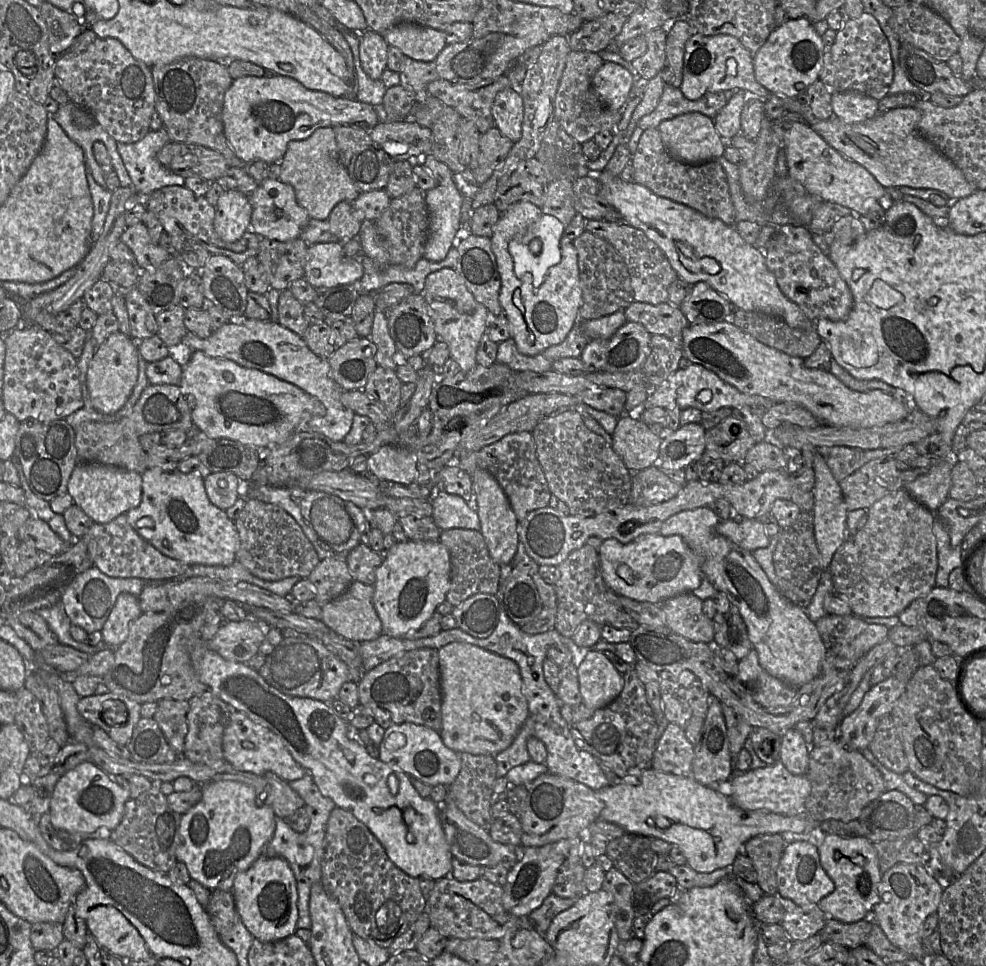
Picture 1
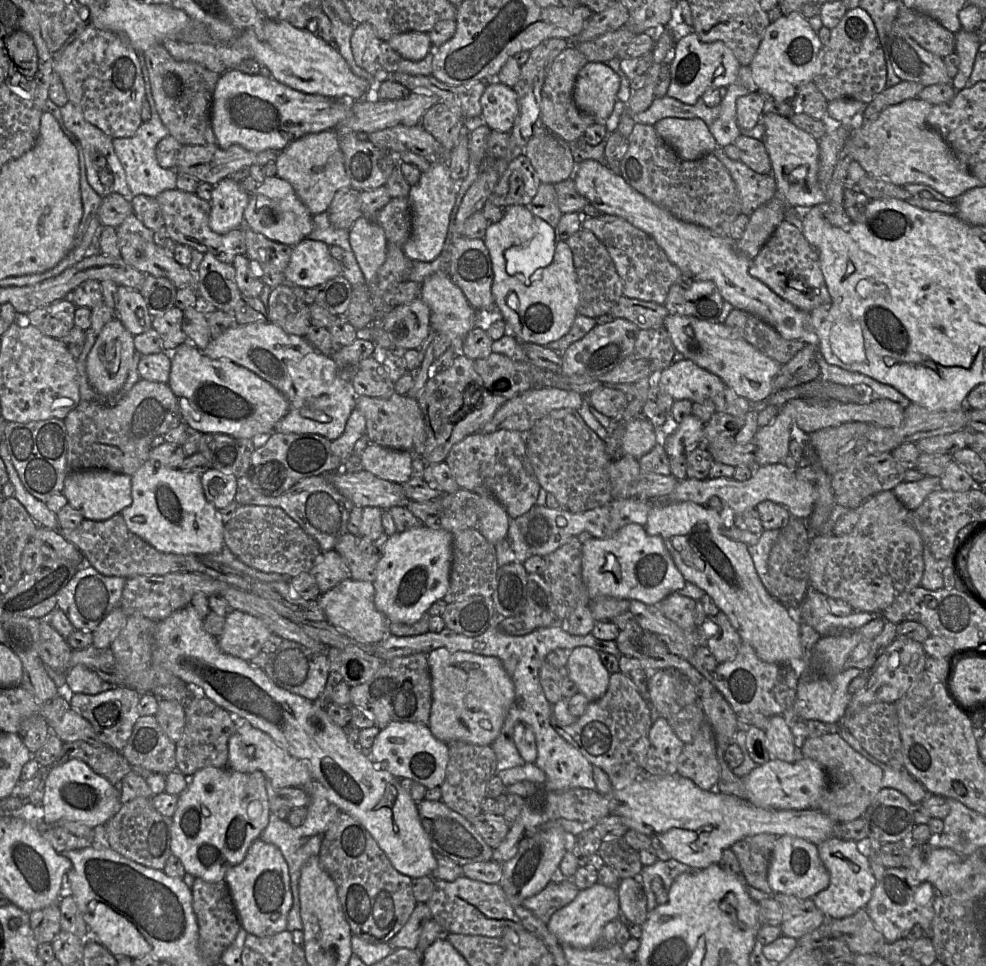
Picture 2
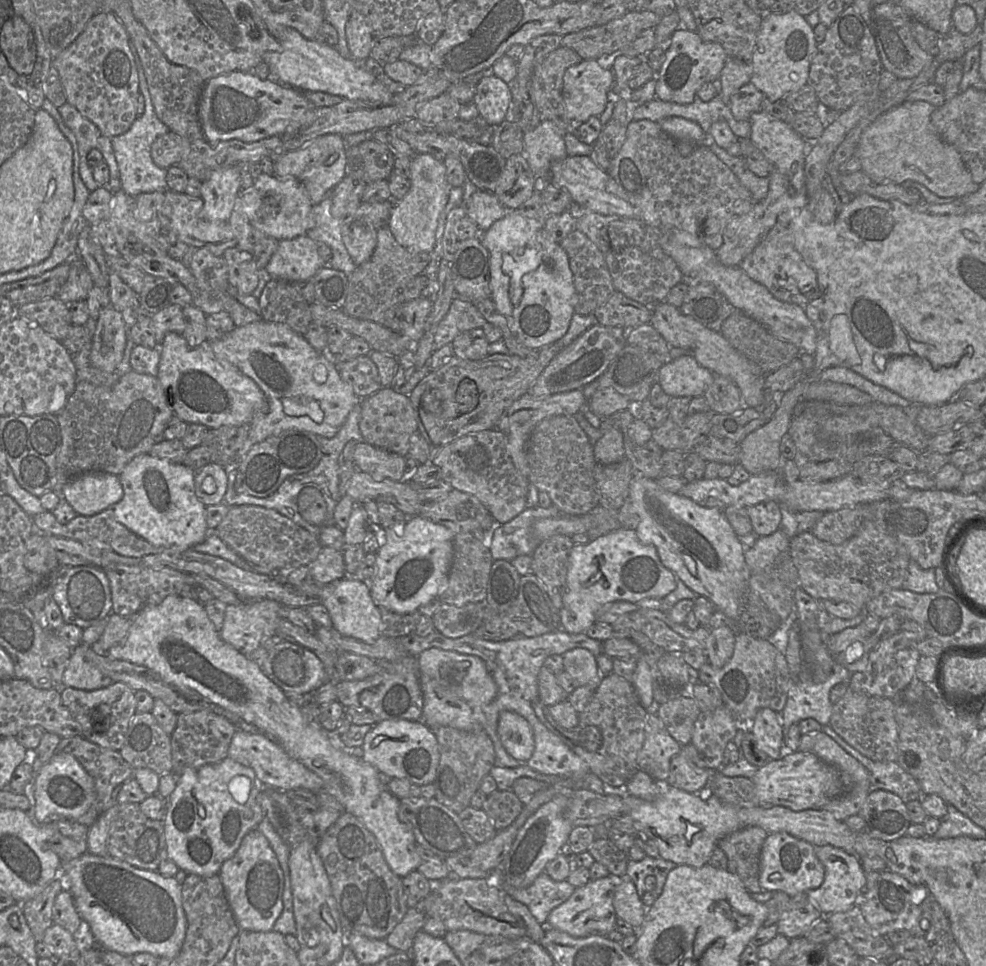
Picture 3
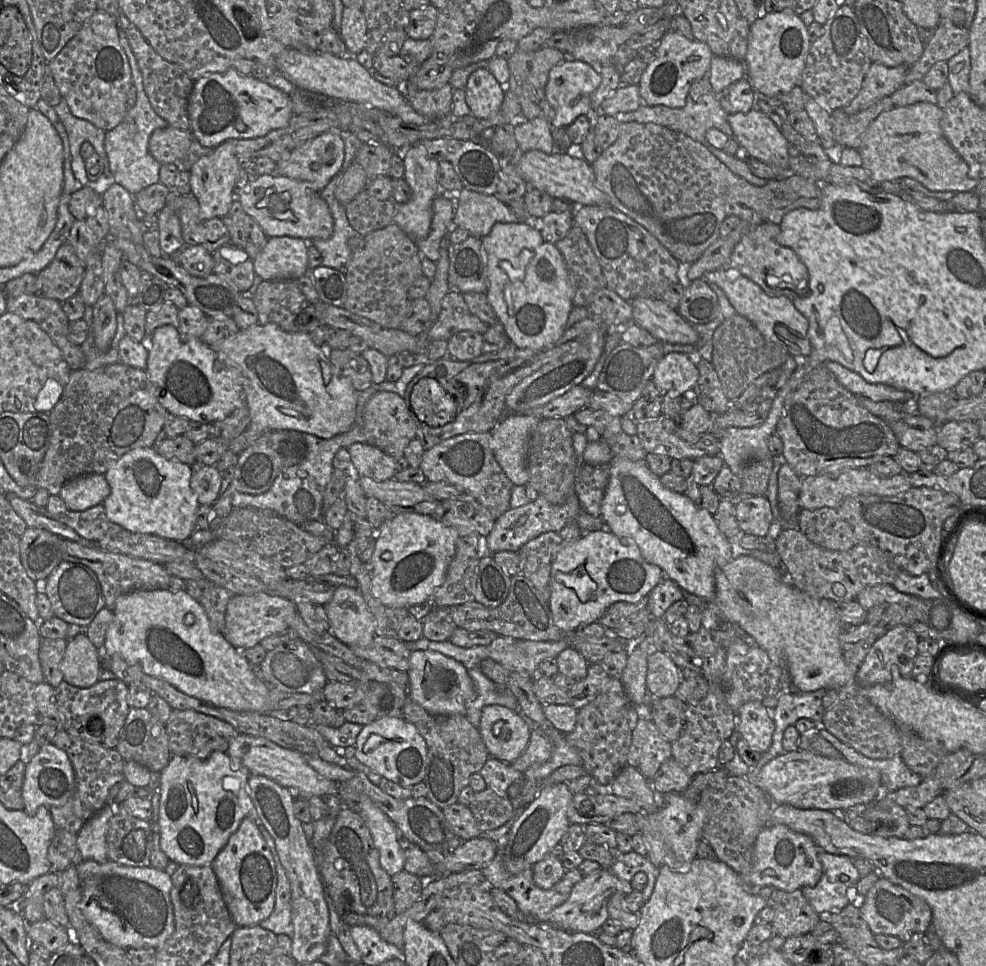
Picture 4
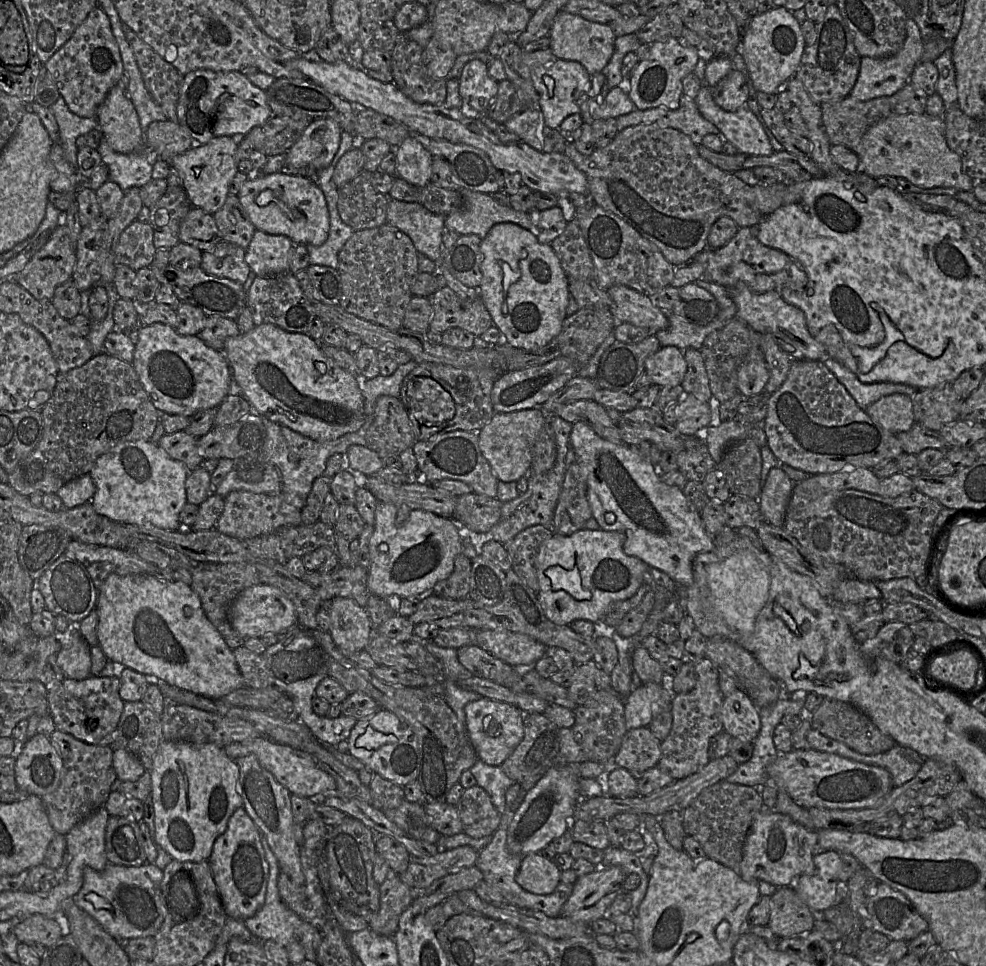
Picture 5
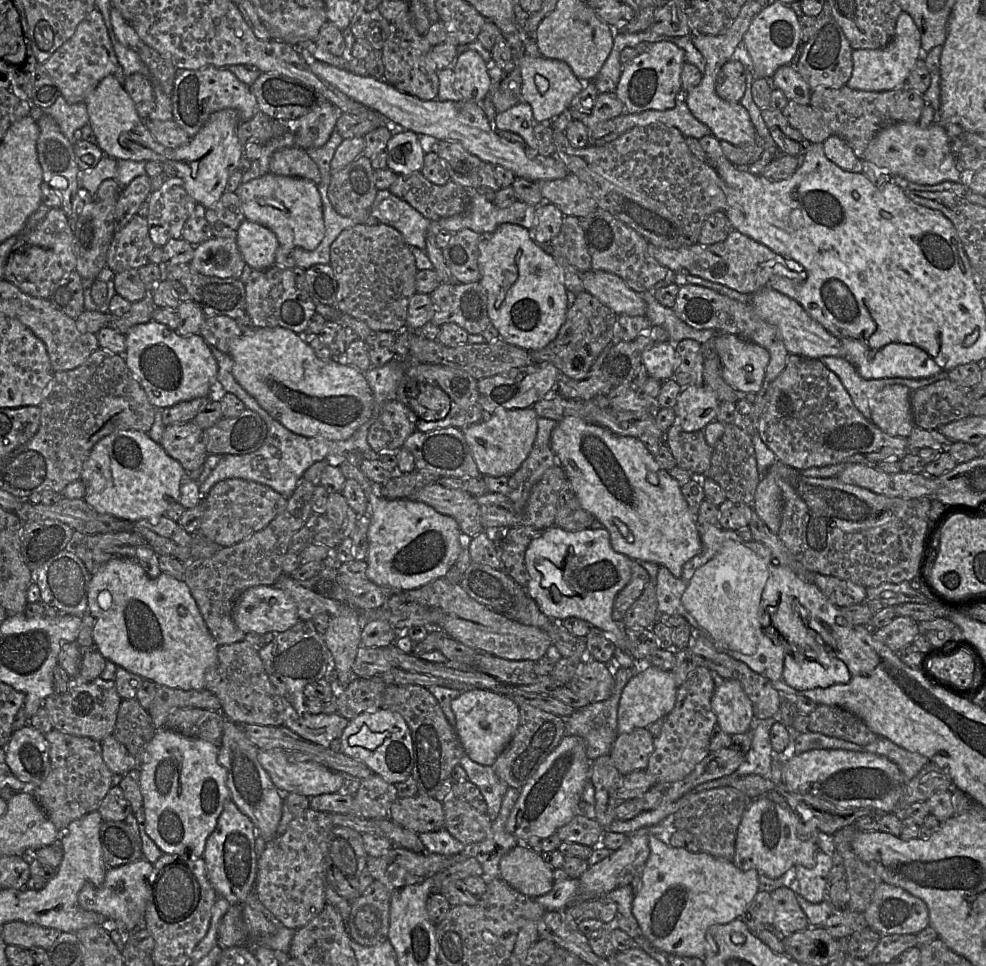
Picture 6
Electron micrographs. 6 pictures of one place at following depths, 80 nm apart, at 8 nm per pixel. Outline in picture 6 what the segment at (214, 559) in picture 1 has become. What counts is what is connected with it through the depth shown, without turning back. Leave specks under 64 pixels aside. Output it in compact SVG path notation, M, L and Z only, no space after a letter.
M119 430L100 439L92 448L83 464L80 479L85 486L85 502L99 513L114 517L137 521L166 516L169 507L180 498L185 469L168 455L161 444L138 430Z

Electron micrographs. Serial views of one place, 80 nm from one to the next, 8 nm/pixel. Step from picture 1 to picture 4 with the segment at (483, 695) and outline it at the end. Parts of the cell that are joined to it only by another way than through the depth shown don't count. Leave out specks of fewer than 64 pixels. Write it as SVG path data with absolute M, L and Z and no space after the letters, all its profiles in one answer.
M414 650L410 652L410 668L408 670L408 698L419 704L433 715L463 715L467 703L475 697L475 688L465 666L457 660L431 650Z

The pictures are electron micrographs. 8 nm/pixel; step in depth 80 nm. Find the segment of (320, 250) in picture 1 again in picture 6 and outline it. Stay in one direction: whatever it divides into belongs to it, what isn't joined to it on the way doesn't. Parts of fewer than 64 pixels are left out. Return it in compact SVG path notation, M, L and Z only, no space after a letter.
M245 219L238 228L236 244L243 260L254 270L264 270L275 264L280 244L267 227Z

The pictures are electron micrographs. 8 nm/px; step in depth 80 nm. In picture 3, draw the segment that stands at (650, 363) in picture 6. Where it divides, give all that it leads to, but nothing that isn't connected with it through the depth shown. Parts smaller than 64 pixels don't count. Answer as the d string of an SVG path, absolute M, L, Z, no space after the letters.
M691 355L664 363L657 382L670 397L699 397L713 383L715 375L702 367Z

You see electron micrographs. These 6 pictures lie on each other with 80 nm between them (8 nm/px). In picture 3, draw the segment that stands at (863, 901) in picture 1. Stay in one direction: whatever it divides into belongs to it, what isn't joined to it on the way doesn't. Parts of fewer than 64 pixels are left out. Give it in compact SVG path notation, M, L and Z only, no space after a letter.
M830 845L815 847L815 854L824 867L824 881L819 888L807 891L807 897L824 916L850 910L858 903L866 882L859 858Z

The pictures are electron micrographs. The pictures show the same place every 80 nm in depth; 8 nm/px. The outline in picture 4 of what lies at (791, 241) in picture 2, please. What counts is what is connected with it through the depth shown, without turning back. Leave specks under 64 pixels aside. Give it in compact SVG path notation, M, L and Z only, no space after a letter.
M776 223L752 226L734 248L727 268L748 278L769 295L792 299L808 292L809 275L796 254L778 242L779 233L780 225Z

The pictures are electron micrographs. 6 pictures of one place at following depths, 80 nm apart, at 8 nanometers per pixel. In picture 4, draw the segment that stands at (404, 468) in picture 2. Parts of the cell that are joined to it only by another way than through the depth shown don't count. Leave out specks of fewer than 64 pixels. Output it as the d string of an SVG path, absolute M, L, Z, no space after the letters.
M353 443L348 447L352 466L362 477L376 481L393 479L397 460L367 443Z

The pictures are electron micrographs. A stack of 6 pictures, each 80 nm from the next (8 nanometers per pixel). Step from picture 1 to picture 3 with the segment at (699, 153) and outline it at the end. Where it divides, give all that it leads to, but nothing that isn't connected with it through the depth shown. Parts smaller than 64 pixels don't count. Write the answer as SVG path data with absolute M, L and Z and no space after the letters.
M669 117L658 123L665 132L680 142L679 151L684 156L688 156L695 145L707 143L705 132L696 122L680 117Z

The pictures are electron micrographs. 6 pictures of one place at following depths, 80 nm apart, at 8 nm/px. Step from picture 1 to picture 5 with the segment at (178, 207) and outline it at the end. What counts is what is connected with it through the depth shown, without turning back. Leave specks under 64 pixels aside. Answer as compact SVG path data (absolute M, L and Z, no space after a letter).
M192 207L180 224L180 241L201 251L211 250L223 240L213 215Z

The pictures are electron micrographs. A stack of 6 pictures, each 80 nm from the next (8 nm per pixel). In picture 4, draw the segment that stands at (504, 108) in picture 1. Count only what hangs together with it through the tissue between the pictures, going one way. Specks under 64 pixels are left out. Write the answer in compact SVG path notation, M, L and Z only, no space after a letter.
M485 68L472 72L464 88L471 116L482 119L494 116L503 102L505 87Z

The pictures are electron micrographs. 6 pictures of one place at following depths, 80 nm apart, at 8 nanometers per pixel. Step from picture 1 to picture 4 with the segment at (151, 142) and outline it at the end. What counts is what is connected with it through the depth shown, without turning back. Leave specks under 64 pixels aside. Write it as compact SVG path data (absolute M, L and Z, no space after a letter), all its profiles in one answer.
M120 28L119 41L131 68L132 83L136 88L136 102L132 108L128 109L124 120L117 127L105 132L104 145L113 181L125 188L132 196L136 196L142 189L160 182L159 171L161 164L154 159L149 151L149 139L154 130L165 128L169 124L157 115L152 108L144 90L143 76L137 60L124 31Z

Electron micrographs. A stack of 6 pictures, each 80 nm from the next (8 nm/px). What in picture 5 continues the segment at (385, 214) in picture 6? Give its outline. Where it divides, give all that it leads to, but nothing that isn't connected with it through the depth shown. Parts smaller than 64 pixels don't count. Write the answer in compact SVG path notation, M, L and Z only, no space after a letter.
M389 199L386 223L405 233L416 250L432 261L441 256L445 216L434 214L416 202Z

